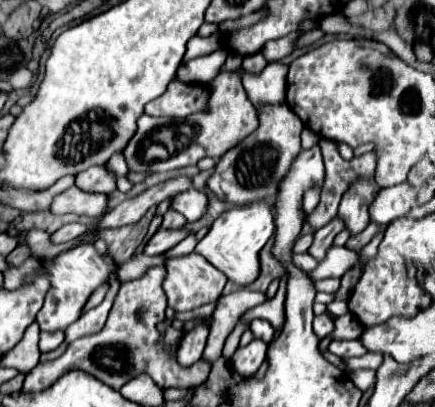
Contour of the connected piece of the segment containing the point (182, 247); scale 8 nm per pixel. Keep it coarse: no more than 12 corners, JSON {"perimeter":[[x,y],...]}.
{"perimeter":[[189,235],[165,257],[189,255],[197,245],[195,235]]}

